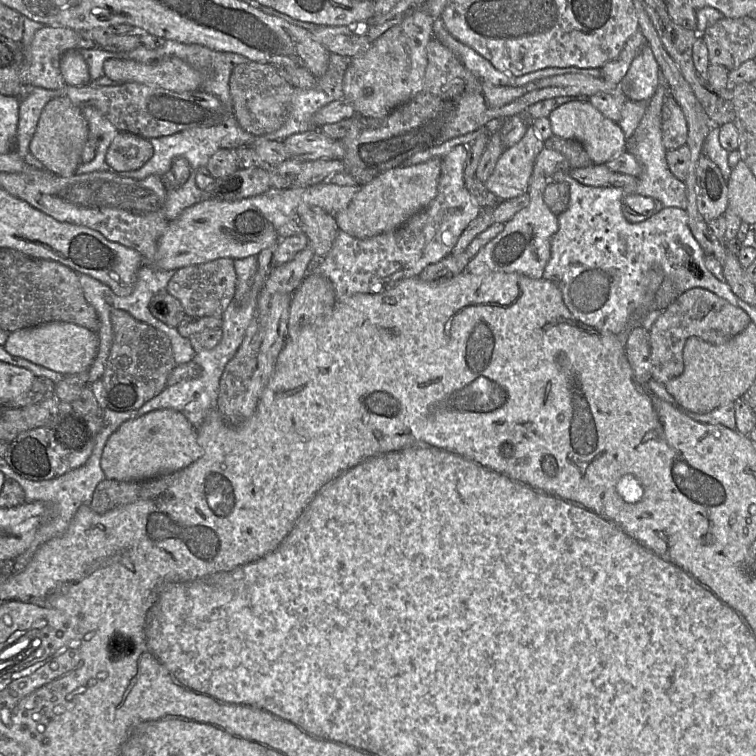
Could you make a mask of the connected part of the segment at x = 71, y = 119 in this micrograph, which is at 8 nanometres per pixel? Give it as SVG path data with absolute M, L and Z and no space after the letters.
M66 96L52 98L43 108L37 128L29 144L29 152L36 157L44 169L62 177L76 174L81 154L88 139L88 124L82 108L74 105Z

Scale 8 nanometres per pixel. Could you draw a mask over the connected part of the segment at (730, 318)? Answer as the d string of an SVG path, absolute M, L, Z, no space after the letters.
M704 288L685 291L656 319L650 334L650 360L652 378L665 384L678 377L684 370L683 350L686 340L698 337L712 345L720 345L741 333L751 318L741 308Z

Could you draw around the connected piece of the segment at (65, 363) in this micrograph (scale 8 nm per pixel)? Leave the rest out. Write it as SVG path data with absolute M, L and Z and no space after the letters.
M53 321L11 332L4 348L13 356L24 358L63 375L71 375L90 368L98 353L99 338L96 332L80 325Z

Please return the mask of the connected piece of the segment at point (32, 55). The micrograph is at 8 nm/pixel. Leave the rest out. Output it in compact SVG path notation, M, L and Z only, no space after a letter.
M44 25L38 29L28 48L20 72L25 87L49 90L63 88L66 83L60 71L62 55L78 48L77 32L69 27Z

